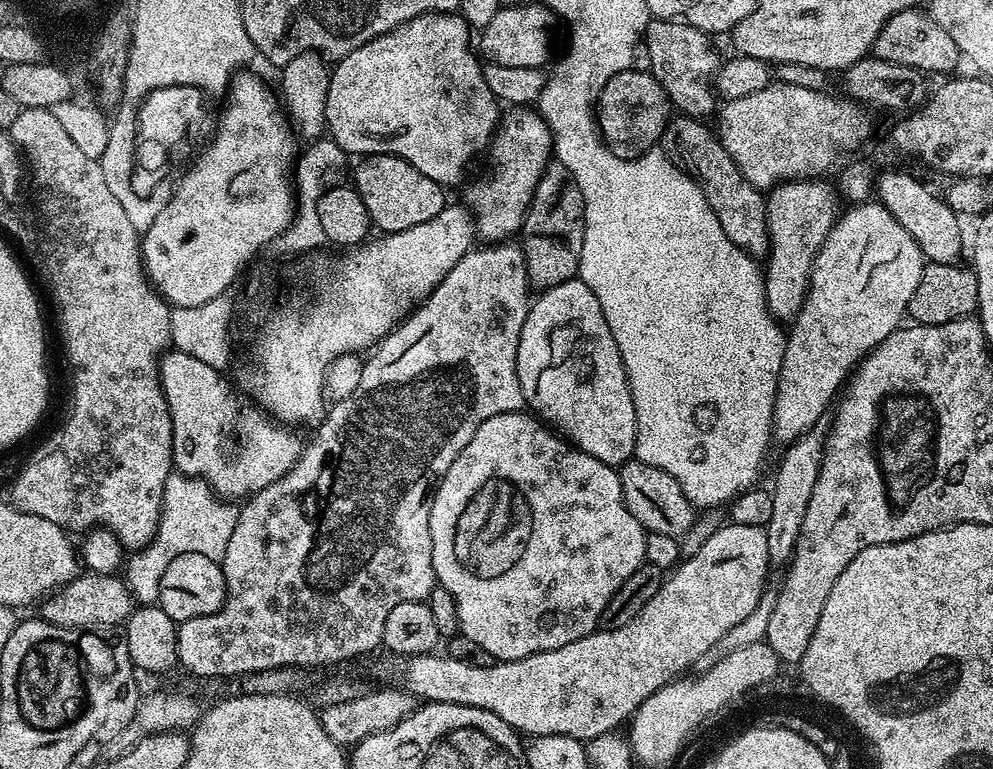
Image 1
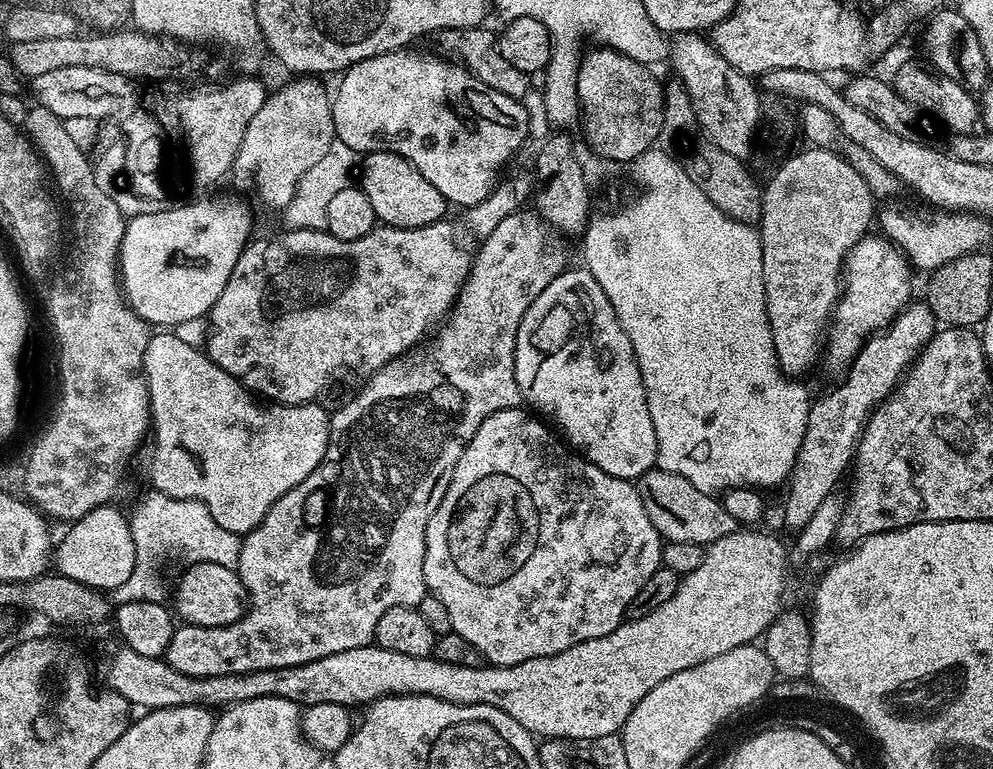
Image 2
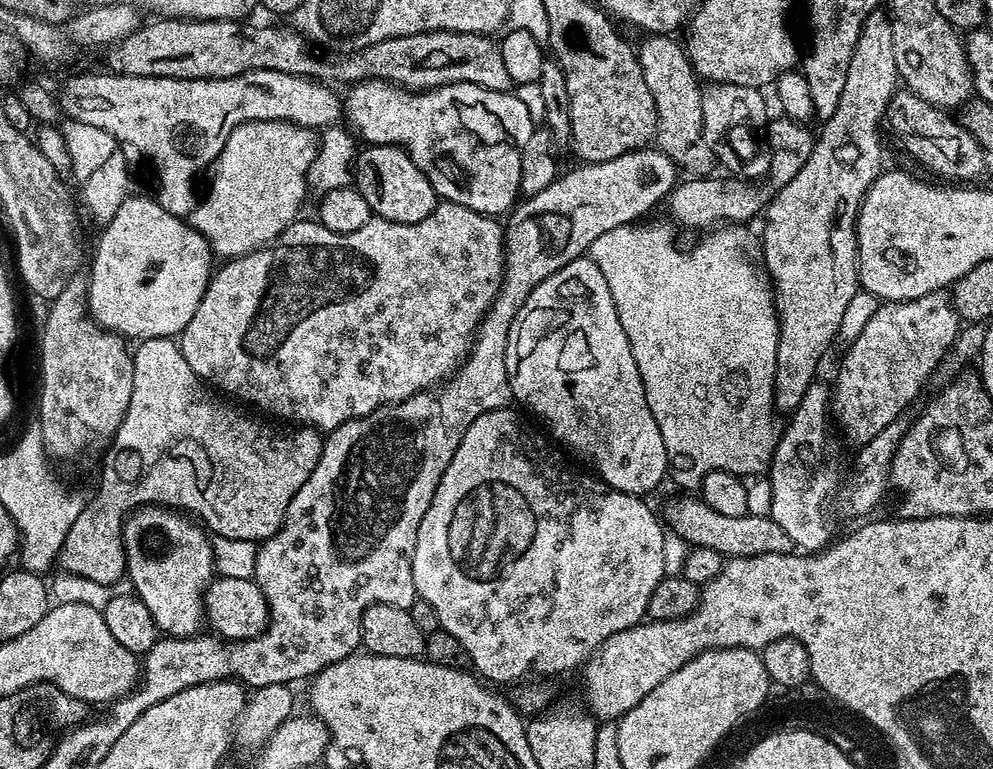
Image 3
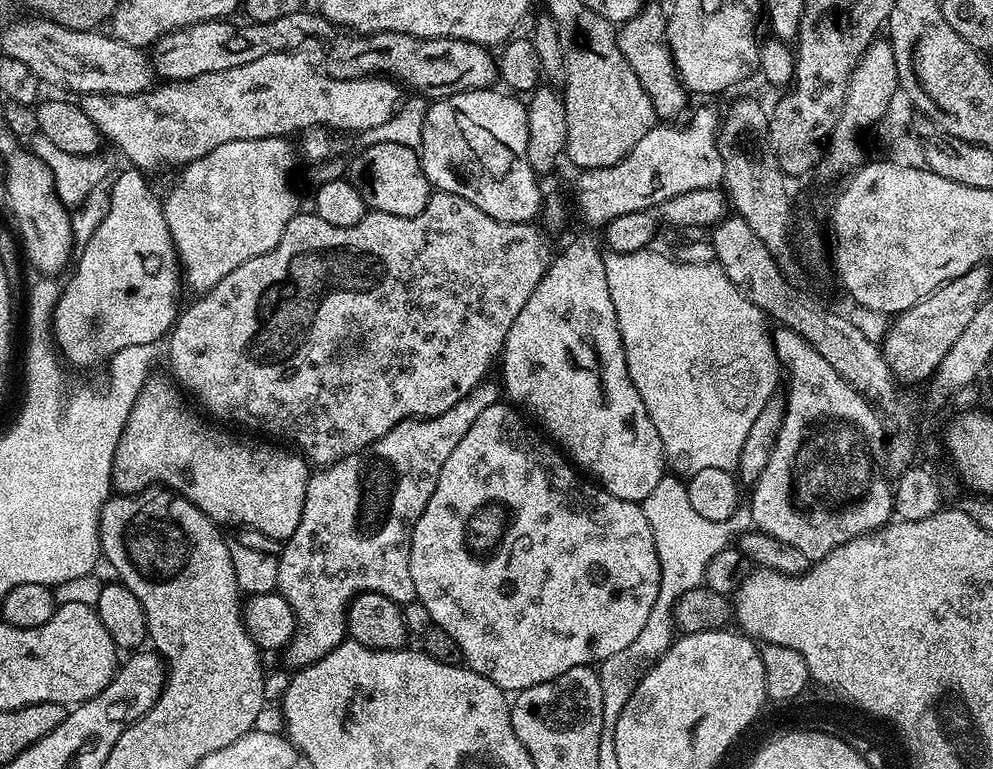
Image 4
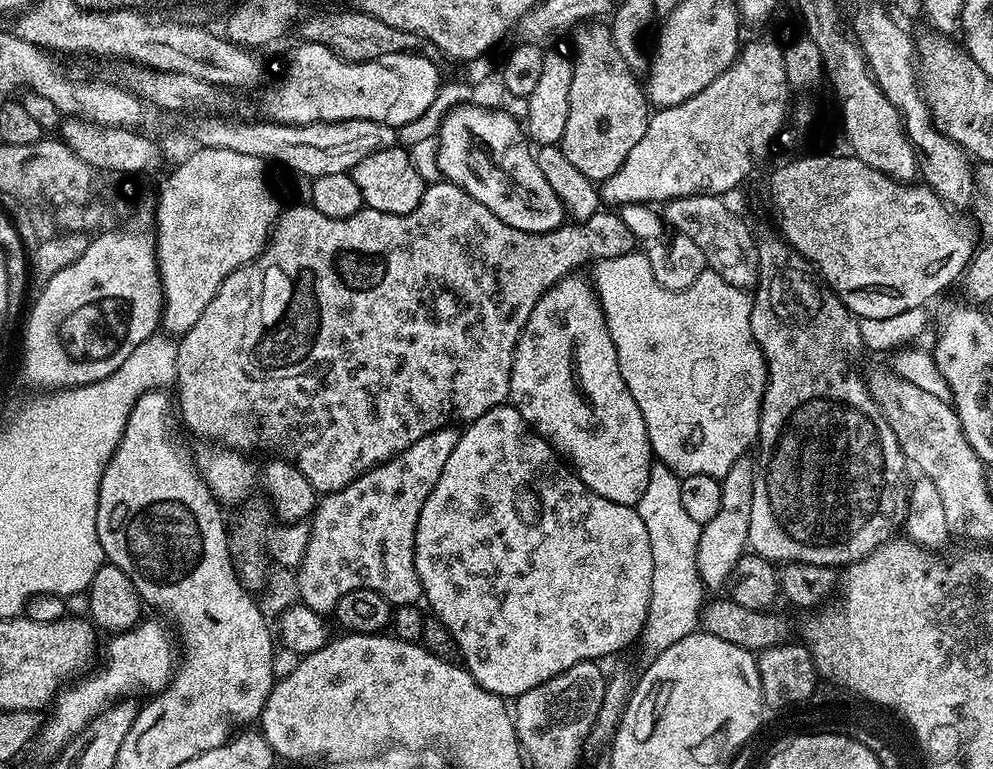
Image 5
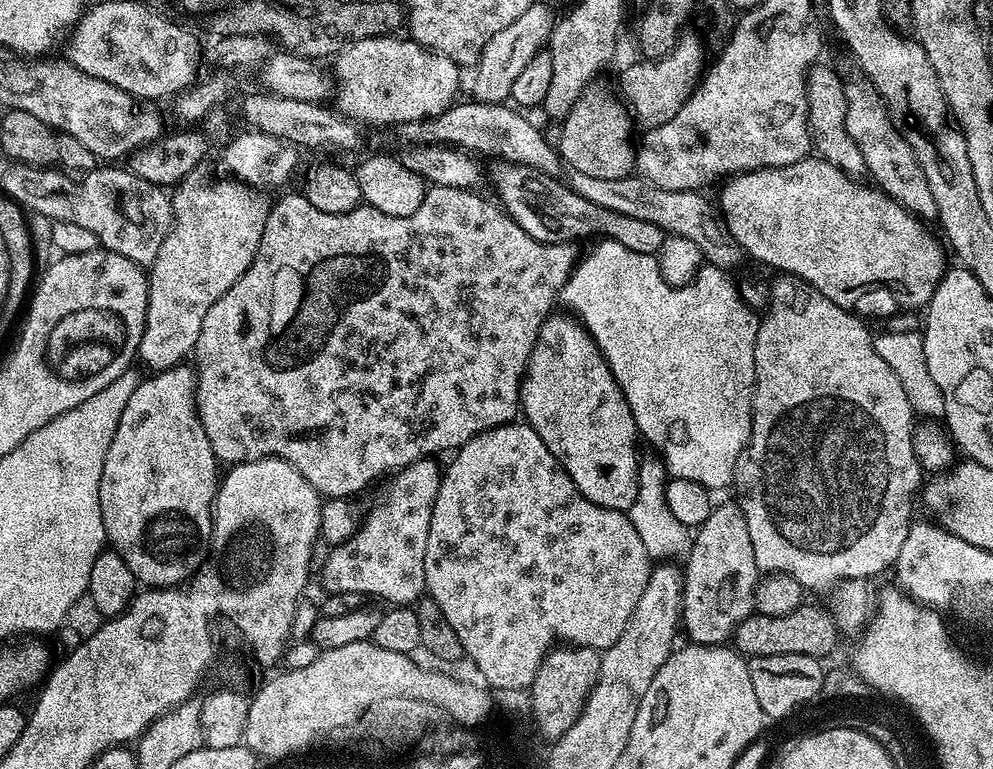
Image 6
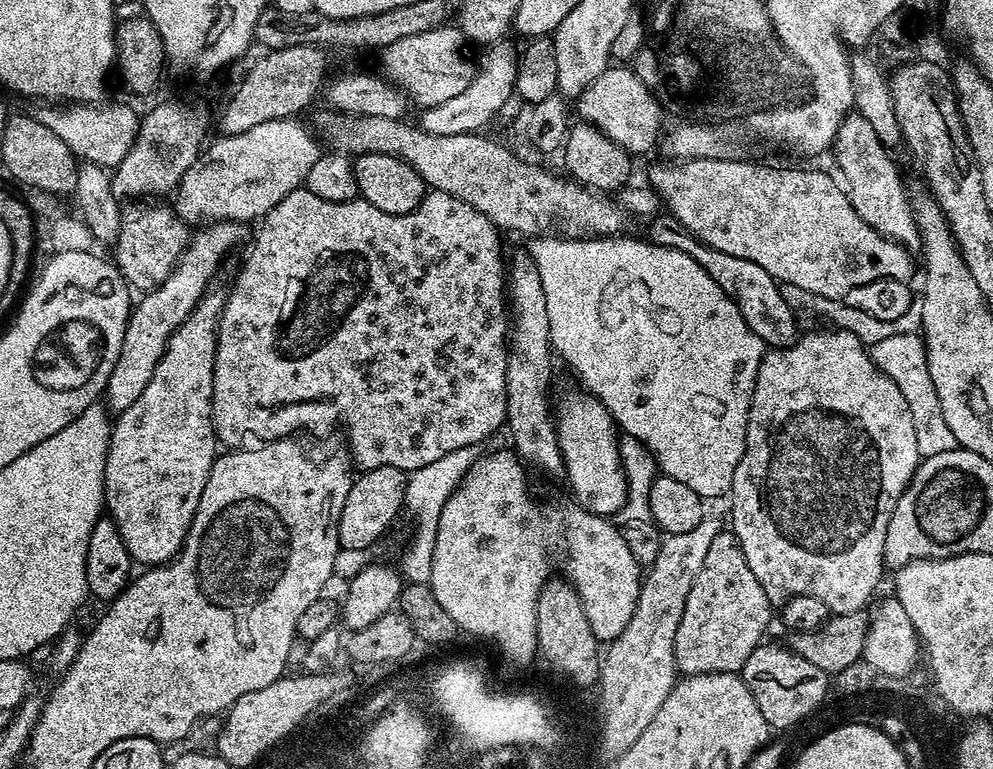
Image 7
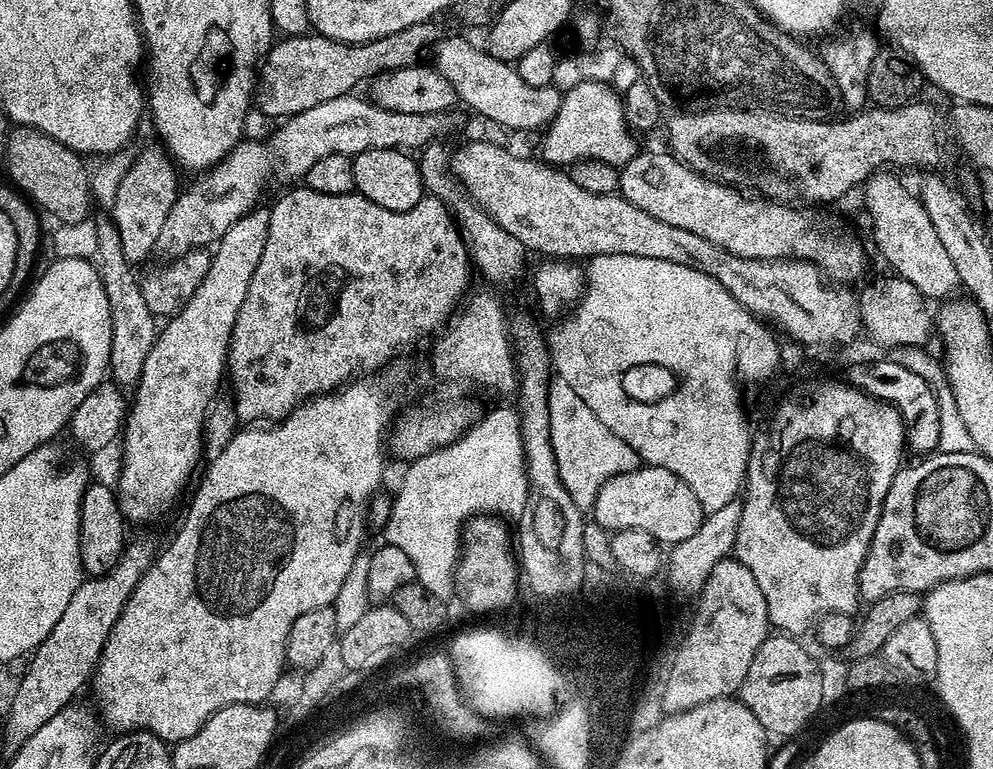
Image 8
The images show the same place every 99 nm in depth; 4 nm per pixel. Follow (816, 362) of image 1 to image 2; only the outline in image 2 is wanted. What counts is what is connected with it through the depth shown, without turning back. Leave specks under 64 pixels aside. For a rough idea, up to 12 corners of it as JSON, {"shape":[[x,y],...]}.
{"shape":[[883,234],[848,252],[826,332],[847,369],[906,307],[913,269]]}

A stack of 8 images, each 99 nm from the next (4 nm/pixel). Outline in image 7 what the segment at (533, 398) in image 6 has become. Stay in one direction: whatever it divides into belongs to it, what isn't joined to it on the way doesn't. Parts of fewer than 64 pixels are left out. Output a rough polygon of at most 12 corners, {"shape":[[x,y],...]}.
{"shape":[[587,390],[554,404],[575,503],[611,518],[628,496],[620,436]]}

